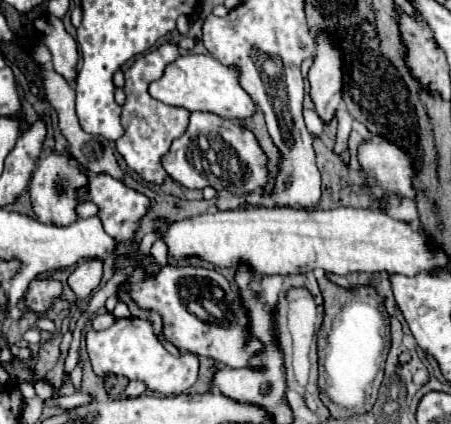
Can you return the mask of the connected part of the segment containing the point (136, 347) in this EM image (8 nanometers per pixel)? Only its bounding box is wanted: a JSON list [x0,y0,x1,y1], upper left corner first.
[86,318,198,396]

